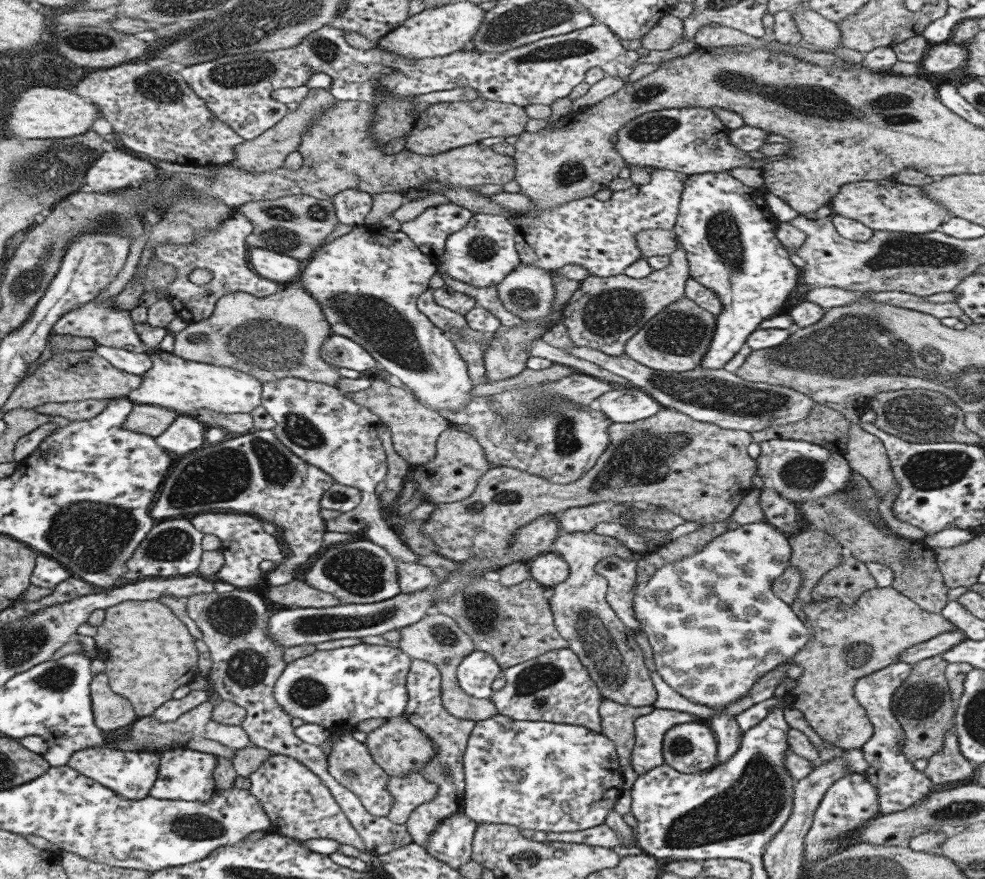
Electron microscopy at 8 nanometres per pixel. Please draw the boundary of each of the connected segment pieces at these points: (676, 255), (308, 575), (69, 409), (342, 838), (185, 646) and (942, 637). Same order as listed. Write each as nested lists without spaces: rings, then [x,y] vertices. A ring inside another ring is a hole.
[[[679,241],[677,249],[669,255],[669,258],[670,262],[668,266],[660,269],[656,274],[650,274],[644,278],[630,278],[622,273],[610,277],[588,275],[581,281],[579,289],[565,303],[560,319],[560,322],[568,330],[572,343],[576,347],[592,348],[609,356],[624,355],[626,343],[632,339],[632,336],[635,336],[644,325],[659,312],[661,313],[669,304],[675,303],[683,297],[685,282],[690,277],[690,273],[686,251],[682,244],[679,244]]]
[[[358,536],[319,551],[310,566],[299,571],[306,584],[336,596],[342,604],[371,604],[389,600],[401,593],[397,563],[380,545]]]
[[[84,400],[79,402],[48,402],[34,408],[40,414],[64,416],[68,420],[88,420],[107,407],[108,400]]]
[[[273,754],[259,764],[249,776],[249,791],[262,805],[272,822],[272,830],[298,842],[313,839],[328,839],[340,845],[348,845],[364,852],[368,851],[360,834],[352,827],[340,806],[334,800],[329,788],[324,786],[304,764],[289,756]]]
[[[159,600],[126,601],[108,607],[105,609],[104,621],[97,626],[97,633],[93,636],[93,639],[96,641],[97,651],[100,652],[100,654],[104,656],[104,660],[106,660],[104,661],[104,664],[106,664],[105,675],[109,678],[109,687],[112,689],[112,692],[127,698],[132,703],[138,718],[152,715],[157,708],[160,708],[167,700],[173,698],[173,692],[178,687],[188,684],[192,680],[192,675],[198,670],[198,650],[196,649],[194,638],[190,635],[184,622],[178,620],[178,616],[174,615],[172,609],[161,603]]]
[[[961,629],[944,632],[926,642],[915,644],[914,647],[910,647],[907,651],[901,652],[899,654],[899,661],[913,665],[919,660],[940,655],[941,652],[946,652],[949,648],[956,646],[966,639],[968,638]]]

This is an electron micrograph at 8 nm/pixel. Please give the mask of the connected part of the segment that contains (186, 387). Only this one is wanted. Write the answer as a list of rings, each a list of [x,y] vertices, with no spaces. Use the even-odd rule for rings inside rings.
[[[161,350],[149,355],[152,368],[142,375],[140,387],[127,397],[133,404],[154,405],[183,414],[201,408],[224,414],[250,413],[262,404],[262,385],[255,376],[226,366],[183,360]]]

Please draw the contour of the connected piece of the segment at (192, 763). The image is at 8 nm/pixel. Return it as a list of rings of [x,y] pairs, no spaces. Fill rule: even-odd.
[[[185,746],[164,751],[160,754],[158,778],[149,795],[160,800],[206,802],[218,790],[213,775],[216,765],[216,755],[188,749]]]

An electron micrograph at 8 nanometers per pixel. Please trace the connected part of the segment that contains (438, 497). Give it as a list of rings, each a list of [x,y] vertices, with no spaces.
[[[447,428],[437,438],[436,457],[424,465],[410,465],[425,500],[434,505],[438,503],[458,503],[468,498],[477,487],[480,477],[492,466],[486,461],[484,449],[477,438],[459,430]]]

